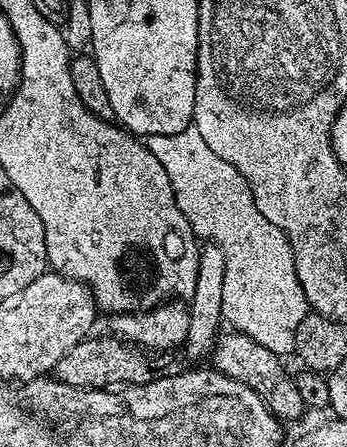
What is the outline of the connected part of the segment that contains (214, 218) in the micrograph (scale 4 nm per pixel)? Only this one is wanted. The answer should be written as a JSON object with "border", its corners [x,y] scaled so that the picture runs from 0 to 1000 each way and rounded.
{"border":[[[556,280],[496,302],[427,302],[418,318],[487,387],[510,468],[533,477],[553,521],[576,537],[620,544],[648,570],[637,711],[657,723],[651,729],[741,763],[741,772],[764,772],[790,794],[836,796],[859,729],[890,689],[856,629],[827,526],[752,485],[706,396],[660,360],[637,360]]]}

